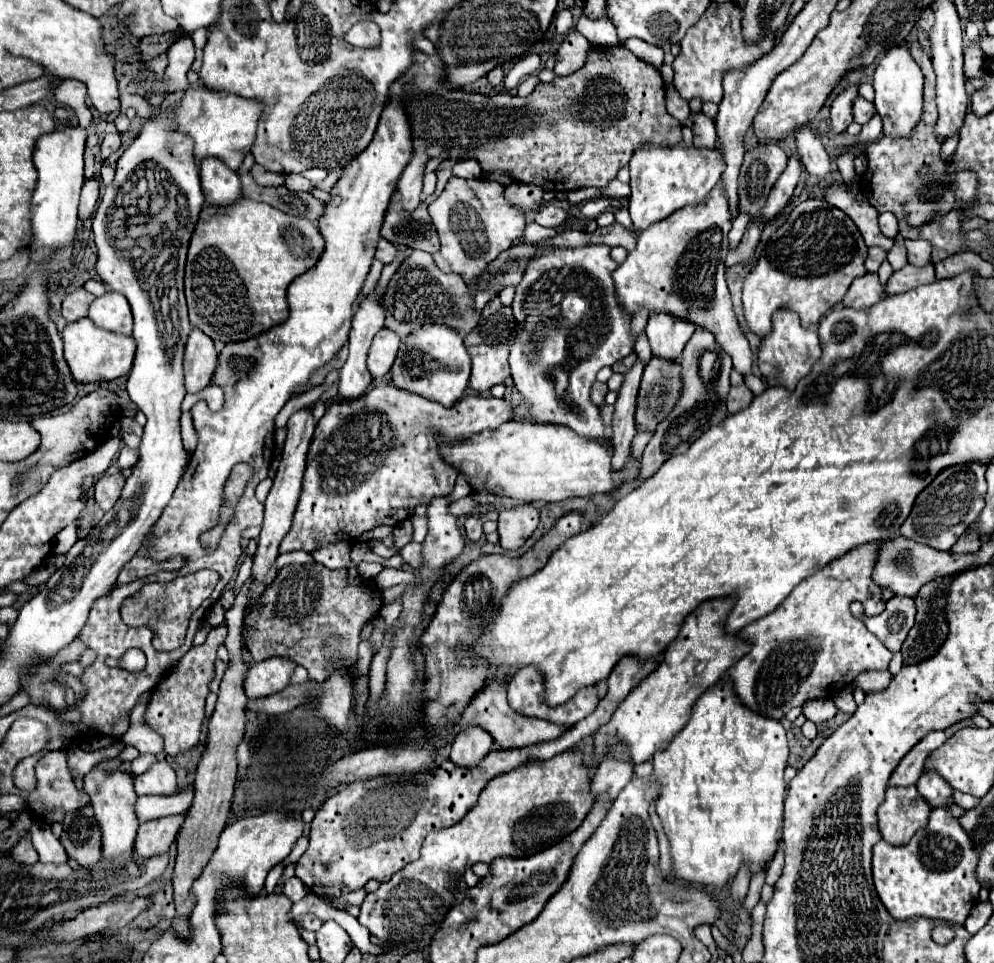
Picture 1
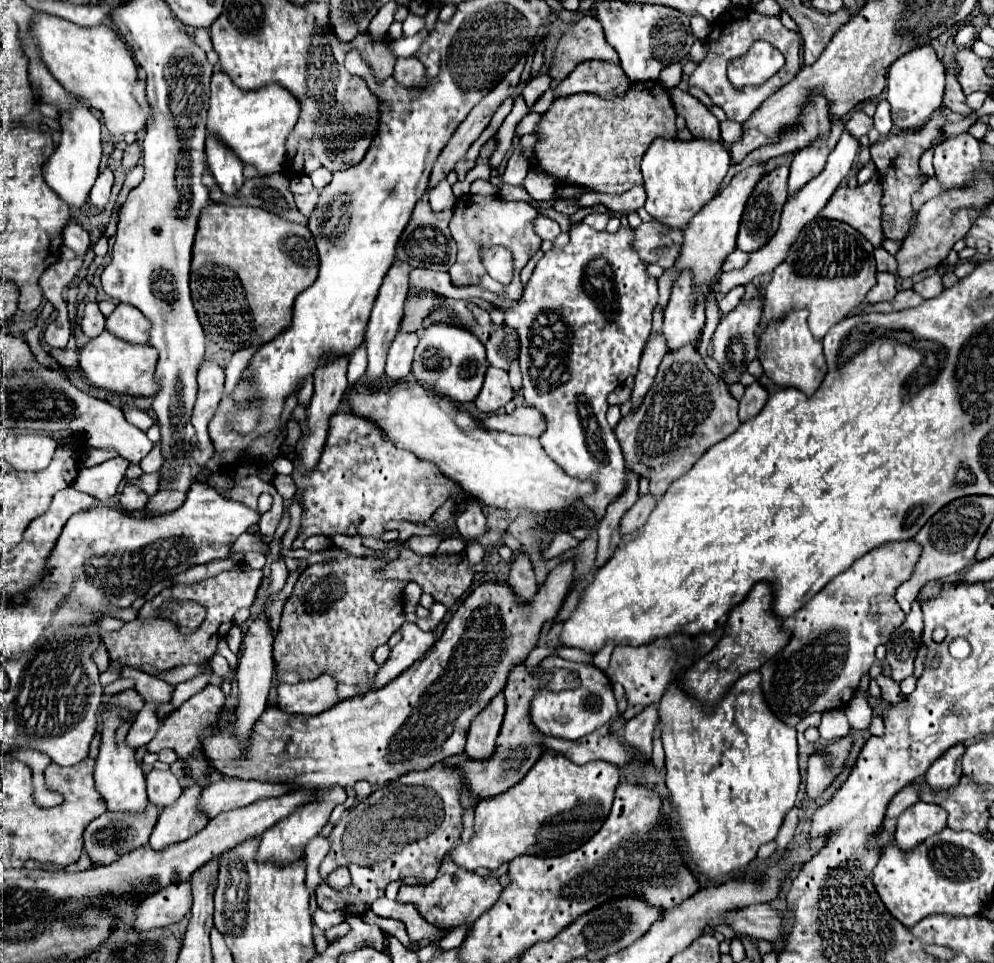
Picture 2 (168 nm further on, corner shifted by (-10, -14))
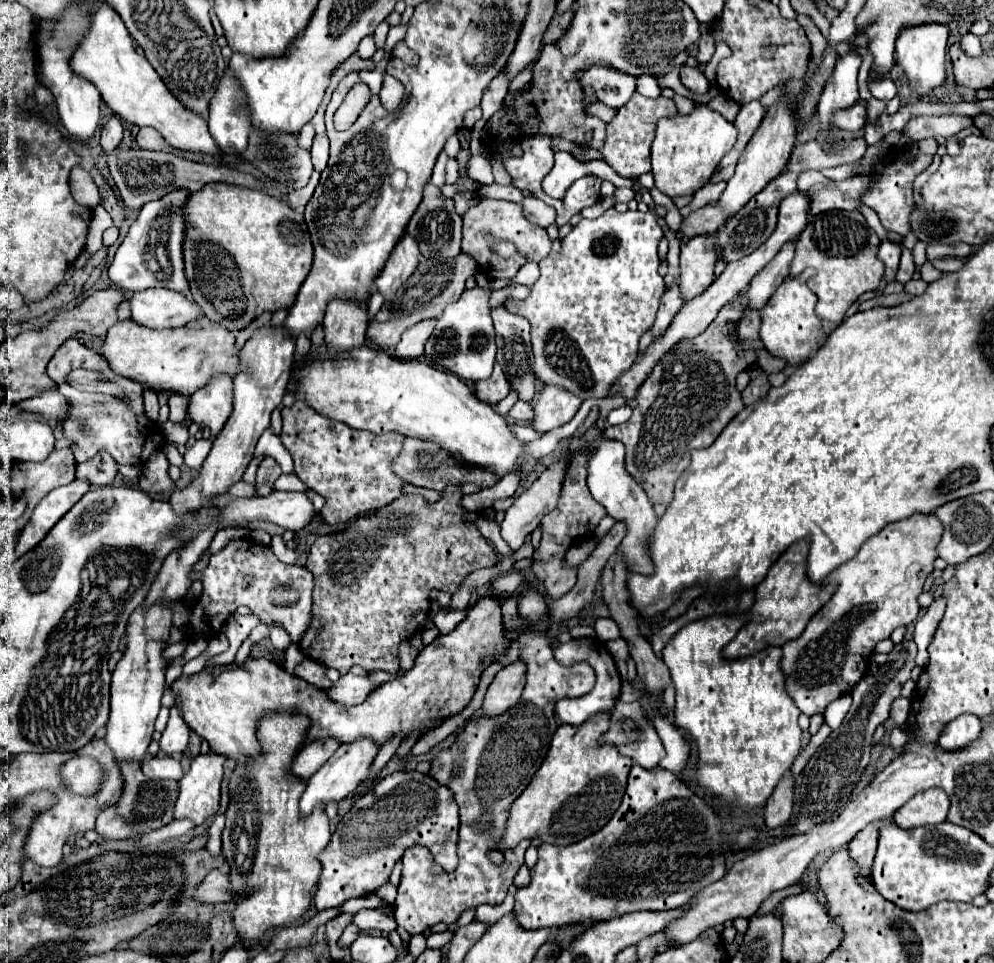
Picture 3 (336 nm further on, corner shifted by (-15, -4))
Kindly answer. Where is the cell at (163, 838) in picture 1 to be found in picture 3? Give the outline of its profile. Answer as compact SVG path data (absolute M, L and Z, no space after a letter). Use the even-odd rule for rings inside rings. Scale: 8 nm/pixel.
M201 753L193 759L191 769L181 777L179 799L175 803L175 819L191 819L195 825L201 825L205 819L213 817L219 809L219 787L223 779L223 765L227 757L219 757L217 753Z

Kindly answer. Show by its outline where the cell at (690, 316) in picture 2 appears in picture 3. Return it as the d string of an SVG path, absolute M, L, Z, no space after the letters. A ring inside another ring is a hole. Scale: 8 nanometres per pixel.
M711 235L691 237L681 245L681 275L679 287L683 301L689 301L701 295L713 283L713 267L717 261L715 243Z

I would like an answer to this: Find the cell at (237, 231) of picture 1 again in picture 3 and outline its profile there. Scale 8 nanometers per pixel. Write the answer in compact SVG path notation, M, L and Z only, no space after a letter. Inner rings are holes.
M211 183L191 193L185 213L185 277L195 303L211 321L235 331L263 311L293 305L313 263L313 245L301 213L263 191L227 183Z

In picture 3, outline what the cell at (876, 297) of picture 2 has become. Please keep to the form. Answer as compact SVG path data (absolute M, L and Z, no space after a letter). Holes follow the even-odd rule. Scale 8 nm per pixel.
M883 239L877 255L885 263L885 279L889 283L895 281L895 273L897 273L897 267L899 267L899 257L901 257L901 245L893 243L891 239Z

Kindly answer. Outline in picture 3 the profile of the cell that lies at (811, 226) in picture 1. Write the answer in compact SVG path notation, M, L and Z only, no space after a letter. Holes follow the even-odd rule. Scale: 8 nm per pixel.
M827 211L809 219L799 235L789 275L795 277L807 267L817 269L817 275L809 279L809 289L817 295L815 311L823 321L841 323L845 311L859 295L879 287L885 271L885 265L877 259L879 243L879 237L859 211Z

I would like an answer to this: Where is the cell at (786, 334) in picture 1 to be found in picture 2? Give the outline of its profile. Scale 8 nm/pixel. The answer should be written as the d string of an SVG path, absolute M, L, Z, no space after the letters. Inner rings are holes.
M796 309L790 311L780 323L768 323L766 331L760 335L758 359L762 363L764 373L776 385L794 387L810 397L820 387L826 375L826 361L822 355L822 343L812 337L806 317L808 317L806 309Z

